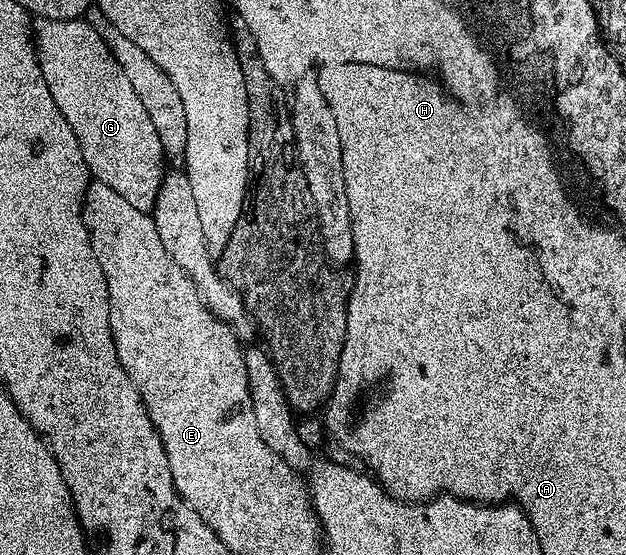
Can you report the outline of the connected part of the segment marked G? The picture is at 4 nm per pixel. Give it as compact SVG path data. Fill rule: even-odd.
M36 18L33 23L33 38L45 85L49 85L49 93L53 93L57 109L61 109L61 117L69 121L69 127L77 137L77 143L81 145L81 153L90 176L96 182L116 190L129 205L150 214L165 176L165 156L157 129L154 128L153 121L149 121L149 113L145 113L141 106L129 77L125 77L125 69L117 65L113 53L107 48L97 29L87 23L86 18Z

